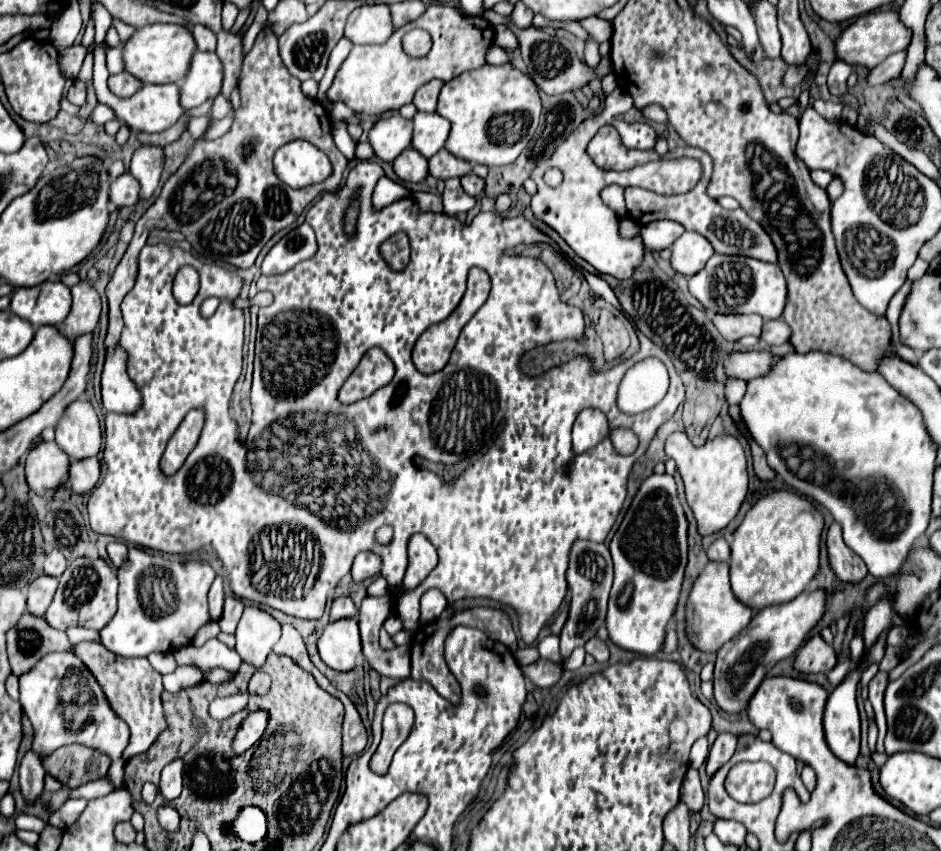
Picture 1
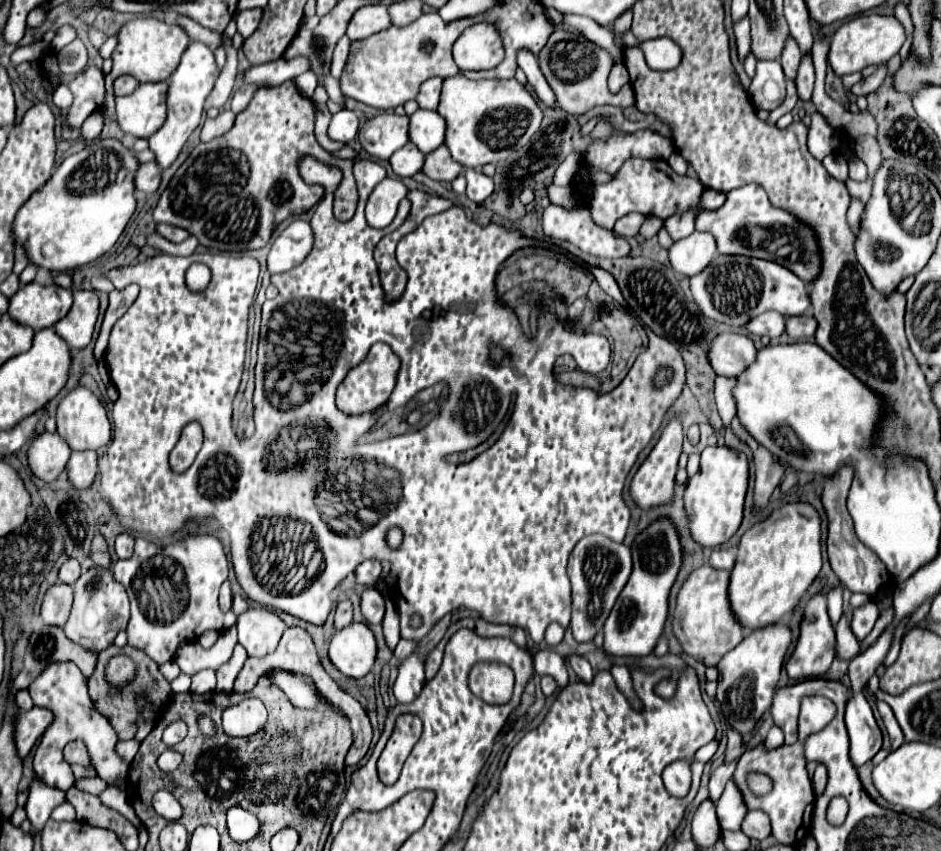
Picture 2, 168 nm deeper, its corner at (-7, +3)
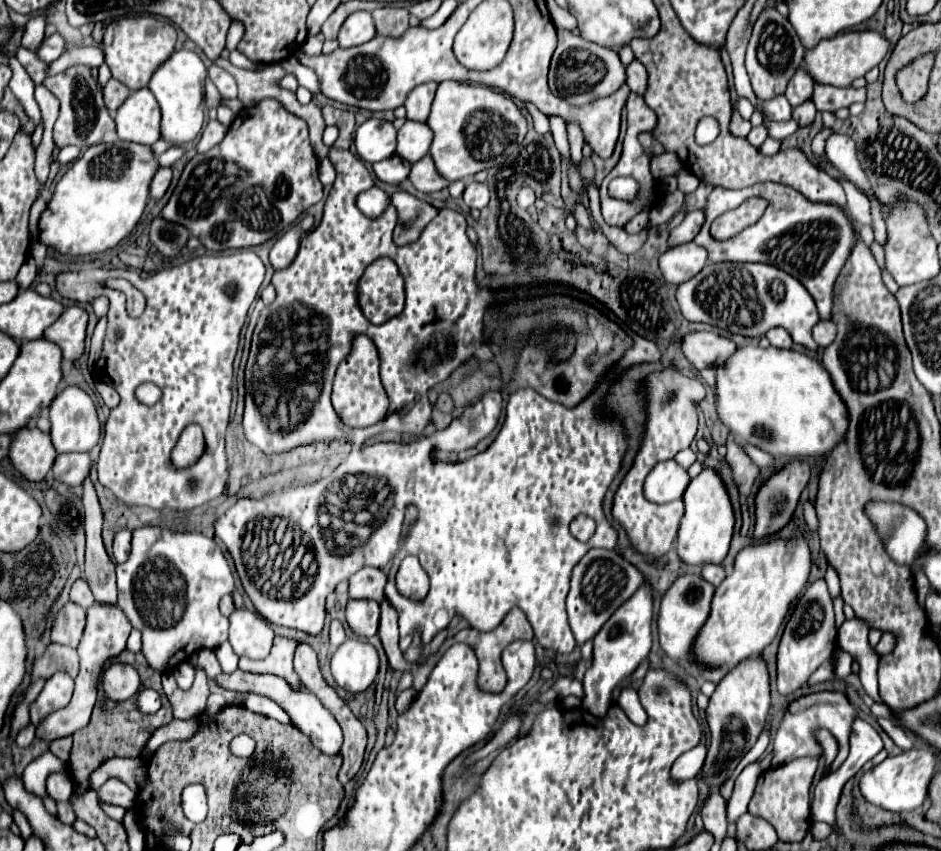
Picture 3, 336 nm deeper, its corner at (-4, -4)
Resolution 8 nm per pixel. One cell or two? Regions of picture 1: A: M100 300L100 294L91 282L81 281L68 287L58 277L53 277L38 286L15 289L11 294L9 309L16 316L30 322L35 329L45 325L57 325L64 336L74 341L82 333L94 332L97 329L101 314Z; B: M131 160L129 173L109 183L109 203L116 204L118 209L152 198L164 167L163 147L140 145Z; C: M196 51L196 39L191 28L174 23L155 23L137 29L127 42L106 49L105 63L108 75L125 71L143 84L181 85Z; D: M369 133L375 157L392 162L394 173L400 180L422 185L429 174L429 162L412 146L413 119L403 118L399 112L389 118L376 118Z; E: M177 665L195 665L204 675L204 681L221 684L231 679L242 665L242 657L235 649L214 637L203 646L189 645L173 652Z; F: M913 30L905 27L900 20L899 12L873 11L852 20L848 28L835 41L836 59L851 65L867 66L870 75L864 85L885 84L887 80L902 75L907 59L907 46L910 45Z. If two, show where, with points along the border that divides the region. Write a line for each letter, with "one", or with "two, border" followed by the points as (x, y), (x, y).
A: two, border (71, 287), (69, 311), (57, 325)
B: two, border (129, 172), (138, 183), (139, 200)
C: two, border (123, 43), (122, 58), (125, 70)
D: two, border (411, 145), (406, 147), (393, 160), (393, 163)
E: two, border (234, 671), (214, 667), (204, 676)
F: two, border (906, 50), (901, 49), (891, 53), (870, 69)

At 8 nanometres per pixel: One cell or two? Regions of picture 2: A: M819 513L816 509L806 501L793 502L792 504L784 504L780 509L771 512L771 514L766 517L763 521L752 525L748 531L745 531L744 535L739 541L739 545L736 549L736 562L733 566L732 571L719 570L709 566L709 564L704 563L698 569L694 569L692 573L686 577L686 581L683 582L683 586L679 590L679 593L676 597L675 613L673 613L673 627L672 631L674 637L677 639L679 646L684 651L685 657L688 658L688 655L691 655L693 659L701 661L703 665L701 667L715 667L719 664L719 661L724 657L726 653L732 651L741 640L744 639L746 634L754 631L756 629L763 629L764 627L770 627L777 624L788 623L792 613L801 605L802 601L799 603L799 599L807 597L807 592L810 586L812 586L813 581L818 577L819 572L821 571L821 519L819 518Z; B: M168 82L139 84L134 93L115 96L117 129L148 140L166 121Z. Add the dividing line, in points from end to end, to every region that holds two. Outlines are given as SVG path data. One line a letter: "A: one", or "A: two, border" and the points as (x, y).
A: two, border (730, 572), (727, 587), (728, 604), (734, 618), (746, 633)
B: one

